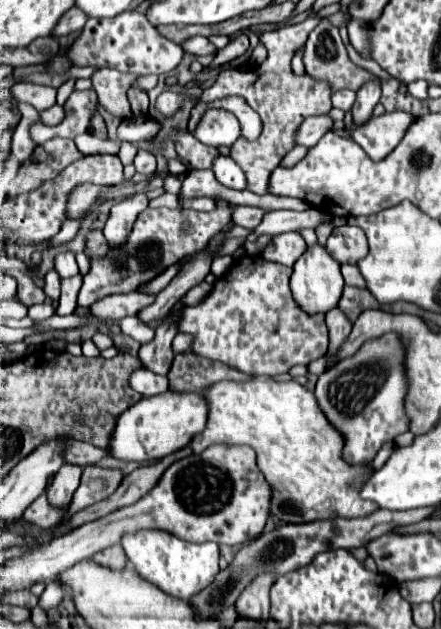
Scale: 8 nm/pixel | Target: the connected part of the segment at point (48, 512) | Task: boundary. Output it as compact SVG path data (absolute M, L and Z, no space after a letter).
M40 495L22 515L24 523L30 523L34 527L42 527L48 529L56 523L60 523L64 511L52 511L52 507L48 507L48 501L44 499L44 495Z

